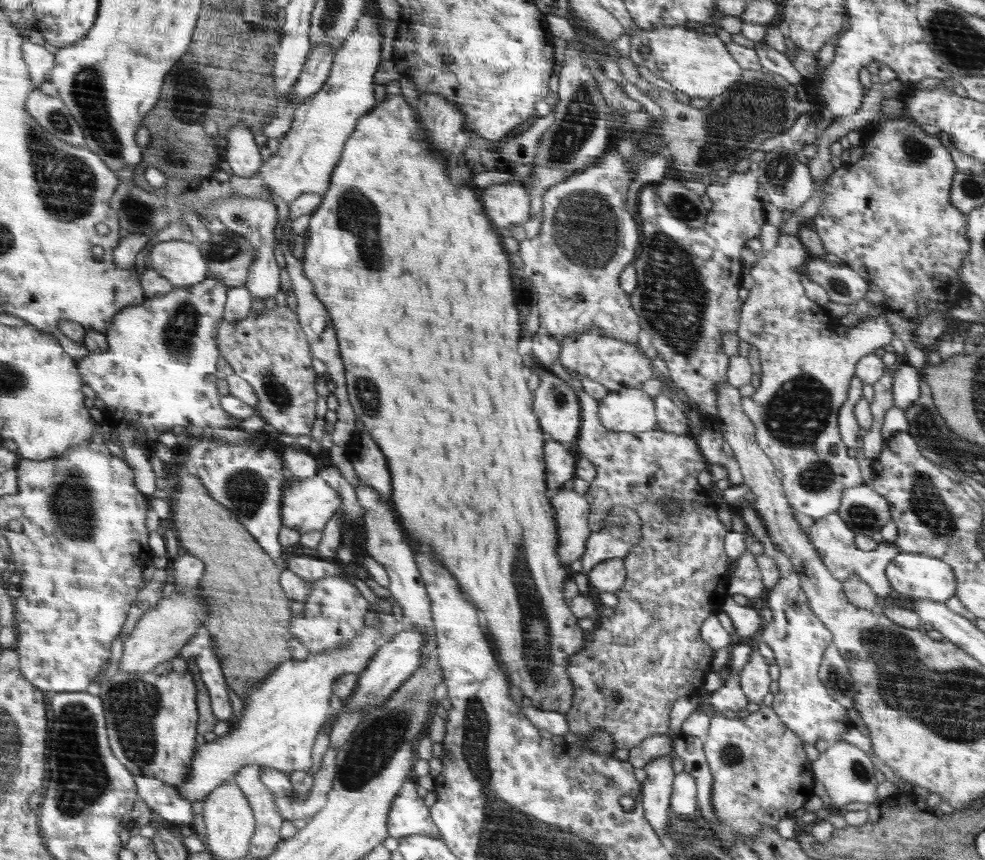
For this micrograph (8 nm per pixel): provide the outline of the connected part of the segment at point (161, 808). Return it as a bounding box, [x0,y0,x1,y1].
[136,776,197,825]

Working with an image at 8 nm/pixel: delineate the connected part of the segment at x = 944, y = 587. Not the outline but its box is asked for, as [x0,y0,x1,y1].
[885,551,958,604]

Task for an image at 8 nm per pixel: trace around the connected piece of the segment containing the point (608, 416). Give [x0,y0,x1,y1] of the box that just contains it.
[599,388,657,433]

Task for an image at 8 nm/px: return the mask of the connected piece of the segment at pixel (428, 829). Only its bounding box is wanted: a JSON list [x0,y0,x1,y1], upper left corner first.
[387,780,441,839]

